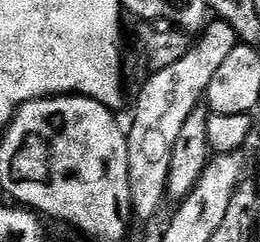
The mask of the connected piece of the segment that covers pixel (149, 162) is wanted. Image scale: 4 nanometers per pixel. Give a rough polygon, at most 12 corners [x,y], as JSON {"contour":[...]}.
{"contour":[[213,18],[140,87],[127,130],[135,222],[166,203],[186,117],[238,45]]}

